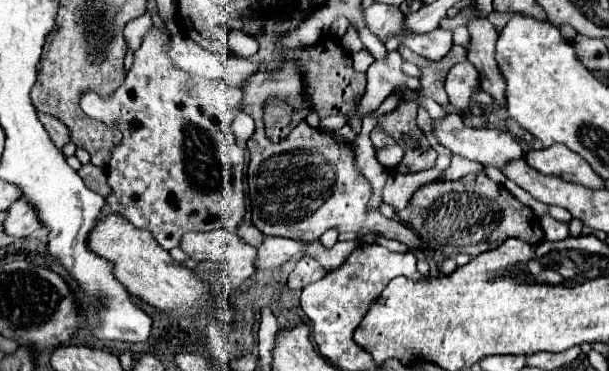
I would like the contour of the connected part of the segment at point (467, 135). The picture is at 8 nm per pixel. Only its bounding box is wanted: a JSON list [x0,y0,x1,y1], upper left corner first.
[433,112,523,168]

